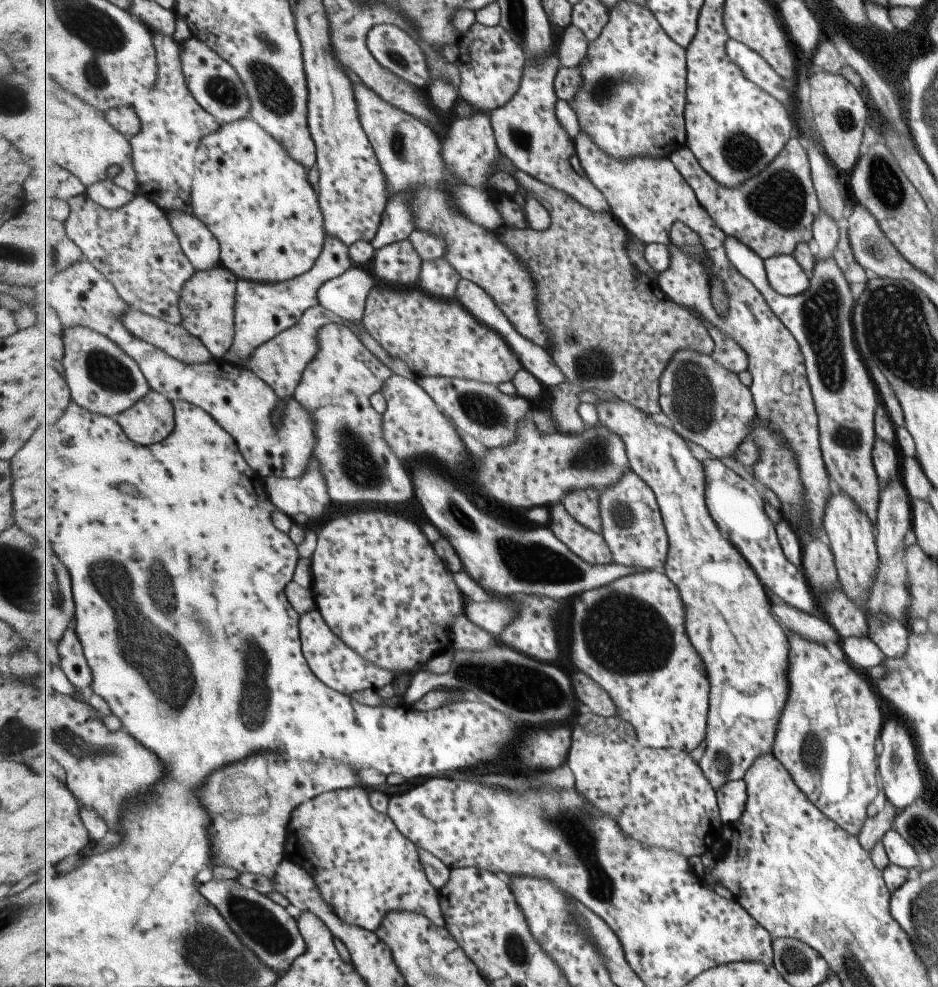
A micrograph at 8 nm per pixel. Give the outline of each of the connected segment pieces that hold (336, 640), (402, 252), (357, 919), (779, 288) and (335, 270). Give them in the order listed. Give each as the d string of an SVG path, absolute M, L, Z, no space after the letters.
M318 608L302 614L301 617L300 635L302 636L303 652L311 670L315 676L319 677L319 680L323 681L323 684L334 688L337 692L352 695L357 691L363 692L367 689L379 691L394 682L397 676L393 672L389 672L386 668L379 668L378 664L373 664L370 660L365 660L361 654L351 648L351 645L341 640L334 629L327 624Z
M407 239L376 249L370 270L377 276L378 283L414 288L419 285L422 262L413 242Z
M342 788L326 792L297 806L289 823L284 860L291 860L310 871L321 896L335 910L335 914L351 926L376 931L390 912L416 912L428 916L437 926L445 926L440 892L427 878L421 864L419 847L409 840L388 813L379 812L369 802L368 788Z
M793 255L774 256L764 259L765 279L771 288L786 297L803 294L810 287L803 265Z
M326 234L325 247L315 266L297 279L287 280L285 283L263 283L253 280L239 279L238 282L238 310L235 318L235 344L227 354L225 360L237 364L239 368L246 368L255 352L266 342L279 336L282 332L297 325L302 316L311 307L319 306L319 290L328 280L345 274L353 267L350 247L339 240L339 236Z

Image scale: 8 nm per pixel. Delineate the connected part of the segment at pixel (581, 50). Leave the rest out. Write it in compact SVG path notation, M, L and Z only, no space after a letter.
M572 25L566 27L556 48L562 66L565 68L581 66L583 60L587 58L589 42L587 36L585 36L585 32L581 32L581 28L578 30L577 26Z

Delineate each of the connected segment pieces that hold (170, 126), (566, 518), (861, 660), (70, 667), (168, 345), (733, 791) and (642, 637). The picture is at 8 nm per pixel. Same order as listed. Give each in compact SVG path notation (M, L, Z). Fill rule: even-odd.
M158 32L154 33L154 44L158 53L159 82L155 90L135 104L135 112L142 122L141 132L130 137L135 170L143 195L150 197L165 212L194 214L191 190L198 148L206 136L219 130L221 123L191 94L183 72L182 43L174 36Z
M558 502L548 508L550 529L563 540L577 556L595 565L609 565L614 562L614 556L605 537L590 528L585 528L570 512L564 502Z
M848 636L840 639L839 645L845 658L850 659L862 670L880 665L885 658L881 650L869 640L868 636Z
M76 626L69 628L66 635L63 636L59 645L61 656L61 667L70 677L71 682L75 684L75 698L77 700L86 700L94 693L92 684L94 683L94 672L87 660L79 636L77 636Z
M128 306L123 309L121 322L137 338L146 340L187 364L207 364L214 357L197 336L193 336L182 324L165 322L156 316L143 314Z
M745 779L731 781L718 792L720 814L725 825L733 826L743 818L749 798Z
M640 569L635 574L629 576L621 576L611 584L601 588L595 588L583 592L579 596L575 596L571 605L571 620L570 620L570 641L567 648L569 654L568 659L580 670L590 676L595 682L598 682L606 691L611 700L617 706L617 717L623 718L625 722L633 724L633 728L637 730L639 740L644 745L653 748L677 748L683 752L693 752L703 740L707 738L707 729L710 727L710 690L711 680L709 669L707 668L699 650L695 648L695 644L687 632L687 606L683 602L682 593L678 585L671 580L665 570L645 570Z

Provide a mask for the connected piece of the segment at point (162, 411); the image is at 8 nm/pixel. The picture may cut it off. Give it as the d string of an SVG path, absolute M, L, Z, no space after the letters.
M149 391L147 396L114 419L122 425L126 435L137 444L149 446L163 442L176 427L175 407L163 393Z

